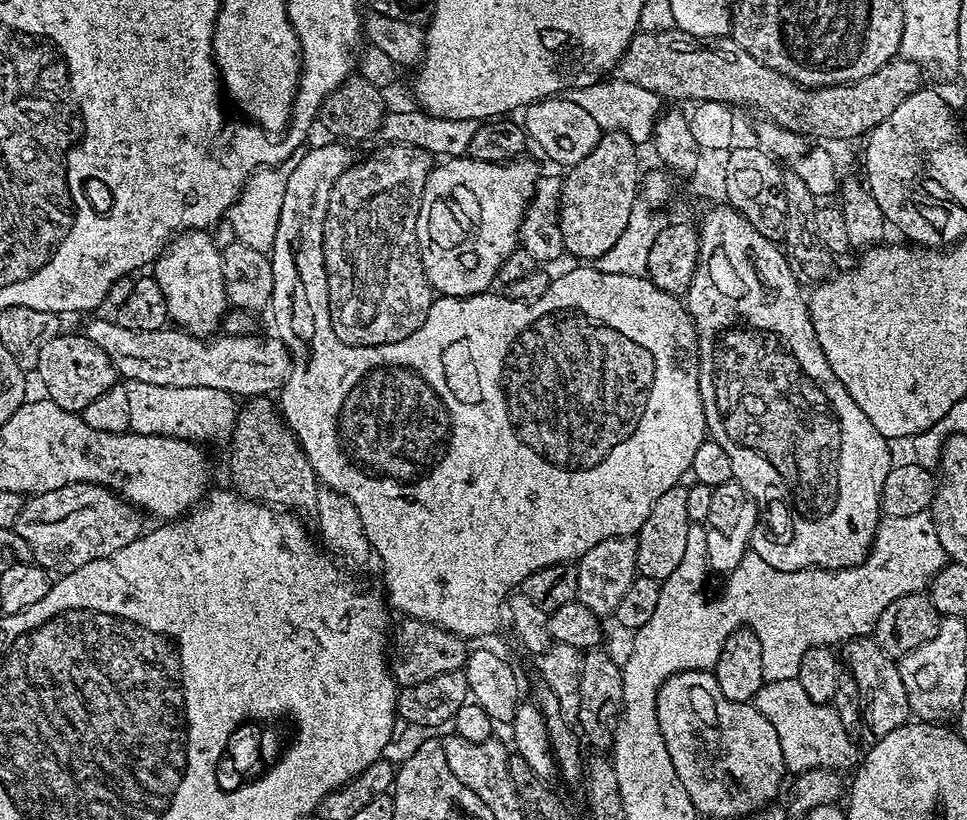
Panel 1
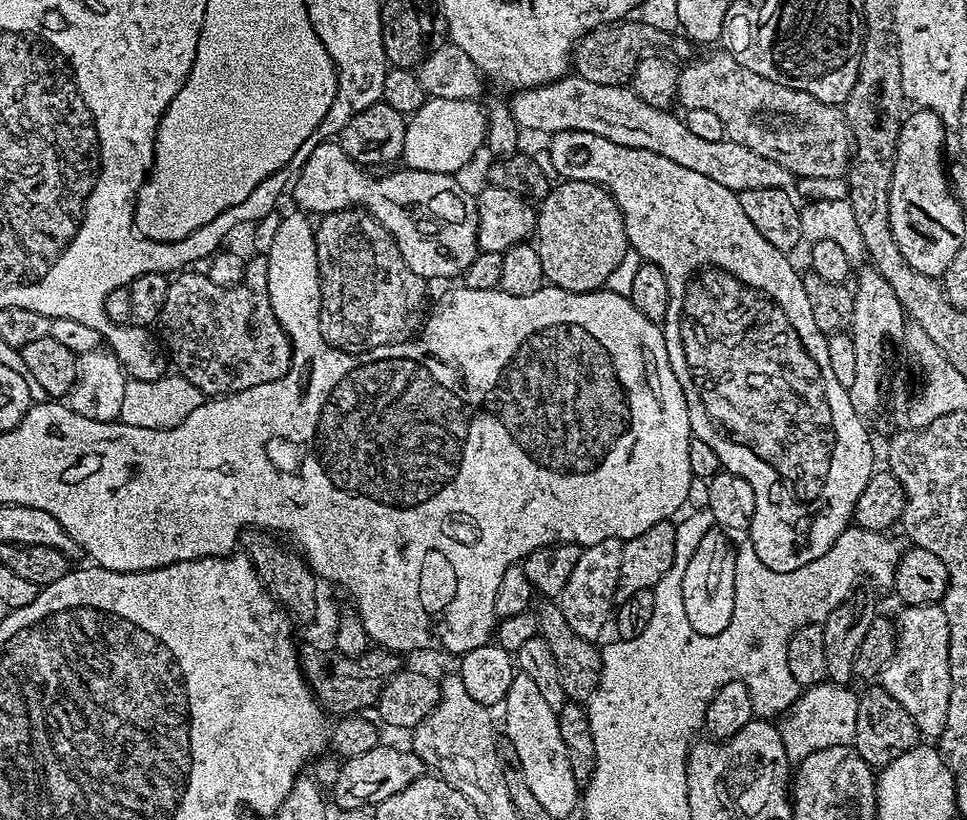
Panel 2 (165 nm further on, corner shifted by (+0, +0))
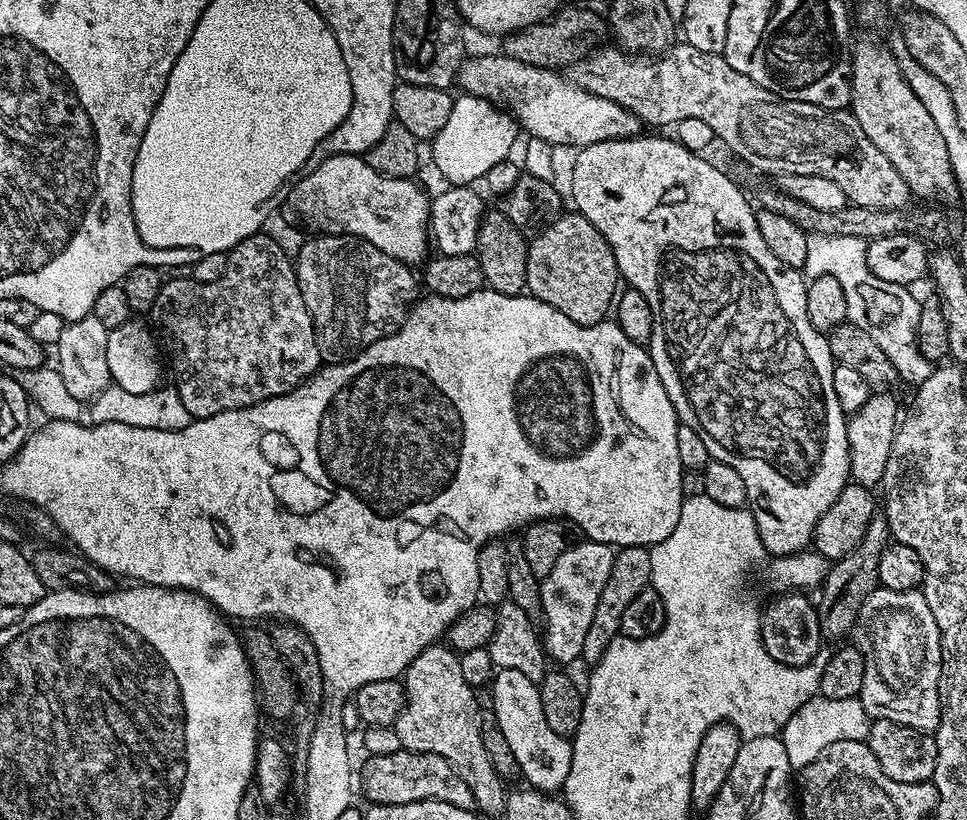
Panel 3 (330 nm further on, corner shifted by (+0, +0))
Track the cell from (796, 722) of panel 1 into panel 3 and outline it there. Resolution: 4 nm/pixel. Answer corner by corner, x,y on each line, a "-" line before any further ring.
819,694
811,696
799,710
786,722
782,739
786,746
786,758
790,758
790,766
799,770
810,766
826,746
834,746
834,742
868,739
870,714
864,703
855,696
848,698
826,697

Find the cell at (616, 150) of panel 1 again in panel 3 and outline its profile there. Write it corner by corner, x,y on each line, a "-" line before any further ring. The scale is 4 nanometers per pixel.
565,211
555,220
544,225
531,237
528,245
527,291
537,300
546,302
579,324
599,324
609,315
618,296
616,280
621,279
620,268
610,242
580,212

